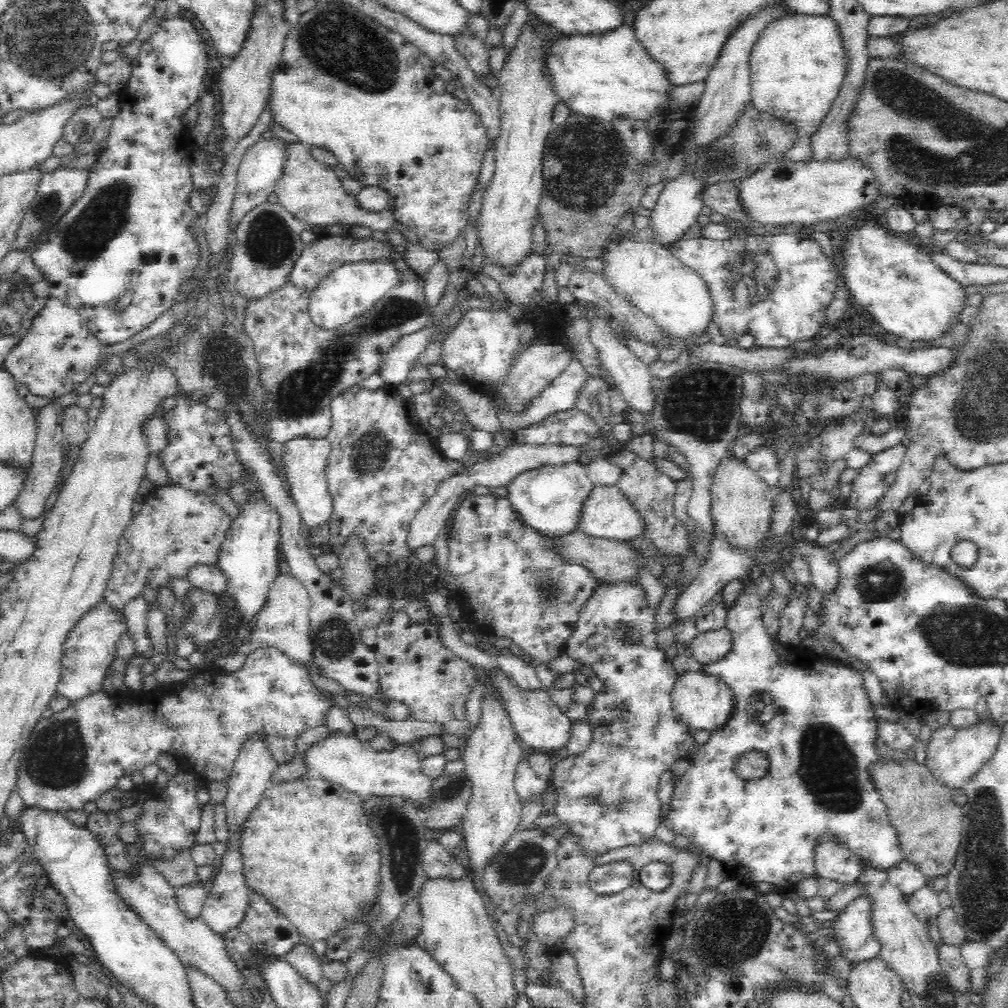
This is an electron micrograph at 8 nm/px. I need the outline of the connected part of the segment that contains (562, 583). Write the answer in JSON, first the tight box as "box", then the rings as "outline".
{"box":[444,493,600,665],"outline":[[[467,493],[467,495],[463,497],[460,508],[458,508],[456,514],[454,514],[454,518],[452,518],[452,532],[450,532],[447,539],[449,562],[445,570],[444,585],[447,585],[449,589],[450,598],[460,606],[463,619],[465,619],[470,626],[473,626],[479,634],[491,634],[491,636],[498,638],[510,638],[516,646],[516,651],[523,657],[526,657],[533,665],[542,664],[542,662],[545,662],[547,665],[551,660],[558,658],[558,656],[565,652],[568,640],[570,640],[572,634],[576,632],[576,624],[578,624],[577,622],[582,607],[592,596],[596,587],[599,587],[598,583],[600,583],[584,566],[573,565],[571,562],[566,561],[564,557],[560,557],[560,555],[556,553],[555,544],[553,544],[554,539],[555,538],[550,538],[547,535],[542,535],[534,528],[524,524],[522,519],[520,519],[520,514],[516,513],[516,509],[512,507],[508,498],[499,498],[494,495],[474,496],[470,493]]]}

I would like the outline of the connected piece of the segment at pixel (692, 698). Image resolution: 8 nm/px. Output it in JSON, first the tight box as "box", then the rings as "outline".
{"box":[671,670,734,732],"outline":[[[704,670],[686,671],[678,674],[671,692],[671,703],[677,718],[690,730],[710,730],[714,732],[731,717],[734,699],[730,687],[719,677],[712,676]]]}

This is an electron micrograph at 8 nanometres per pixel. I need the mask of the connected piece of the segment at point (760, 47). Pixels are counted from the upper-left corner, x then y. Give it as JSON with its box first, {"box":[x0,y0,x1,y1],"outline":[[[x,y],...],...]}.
{"box":[749,14,847,136],"outline":[[[788,14],[773,21],[760,34],[749,58],[753,107],[792,124],[806,136],[816,134],[838,96],[847,70],[845,55],[839,27],[829,15]]]}

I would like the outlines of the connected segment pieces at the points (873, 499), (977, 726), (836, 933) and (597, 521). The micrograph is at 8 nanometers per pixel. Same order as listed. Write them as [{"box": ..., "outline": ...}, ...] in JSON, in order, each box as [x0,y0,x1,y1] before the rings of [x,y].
[{"box":[846,443,907,511],"outline":[[[900,443],[873,455],[851,482],[852,490],[846,500],[847,506],[855,511],[874,509],[887,487],[883,477],[900,468],[906,451],[907,447]]]},{"box":[923,719,1001,789],"outline":[[[979,719],[964,728],[954,728],[950,724],[940,725],[932,733],[927,746],[923,747],[927,752],[924,764],[944,786],[949,789],[963,788],[970,778],[992,758],[1000,737],[1001,729],[994,724],[994,720]]]},{"box":[832,894,881,964],"outline":[[[867,894],[862,895],[849,902],[849,905],[832,920],[833,938],[841,949],[840,955],[851,961],[852,964],[879,956],[881,944],[875,937],[872,926],[873,908],[873,900]]]},{"box":[580,485,646,542],"outline":[[[596,485],[594,490],[590,492],[590,496],[584,504],[582,520],[580,520],[582,533],[594,538],[625,542],[626,540],[632,541],[632,538],[644,537],[644,530],[646,530],[644,519],[640,517],[636,506],[632,505],[632,502],[624,496],[618,486]]]}]

